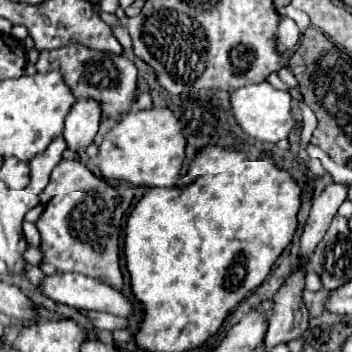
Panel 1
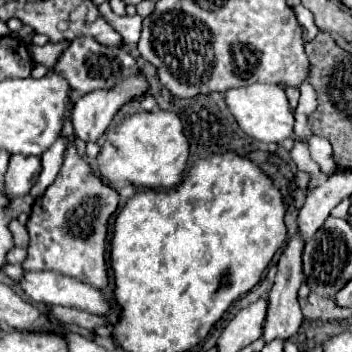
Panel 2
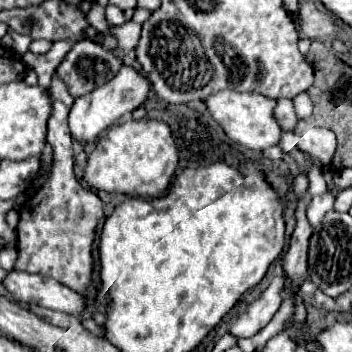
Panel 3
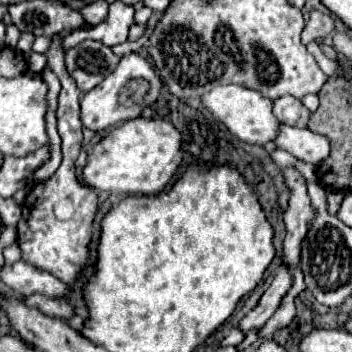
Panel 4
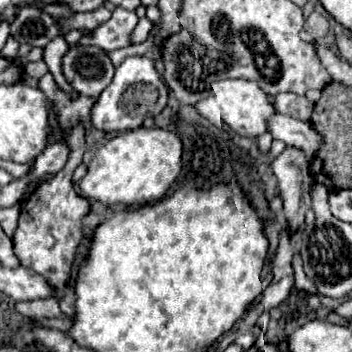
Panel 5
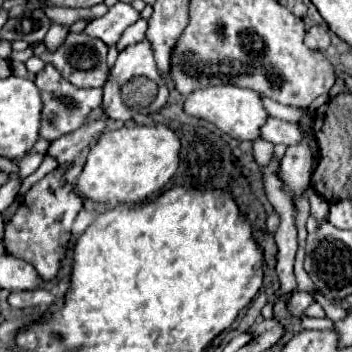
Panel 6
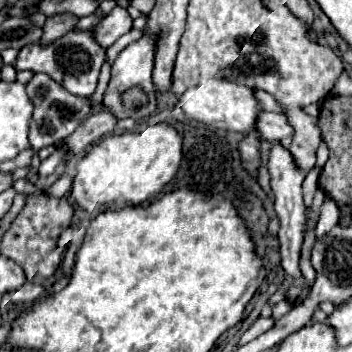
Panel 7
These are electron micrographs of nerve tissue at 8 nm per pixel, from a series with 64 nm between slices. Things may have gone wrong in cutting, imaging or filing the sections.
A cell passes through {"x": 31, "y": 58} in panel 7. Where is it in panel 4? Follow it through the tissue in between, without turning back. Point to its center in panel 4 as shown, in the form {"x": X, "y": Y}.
{"x": 88, "y": 64}

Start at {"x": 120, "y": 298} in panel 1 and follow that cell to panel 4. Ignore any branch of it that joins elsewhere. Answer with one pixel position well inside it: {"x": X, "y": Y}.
{"x": 25, "y": 280}

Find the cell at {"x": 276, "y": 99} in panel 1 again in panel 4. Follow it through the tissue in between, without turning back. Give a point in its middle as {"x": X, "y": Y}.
{"x": 245, "y": 112}

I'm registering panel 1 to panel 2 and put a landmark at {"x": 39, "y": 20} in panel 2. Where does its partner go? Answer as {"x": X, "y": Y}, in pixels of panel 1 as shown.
{"x": 30, "y": 22}

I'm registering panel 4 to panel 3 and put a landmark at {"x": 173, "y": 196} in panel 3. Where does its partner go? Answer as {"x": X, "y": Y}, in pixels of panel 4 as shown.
{"x": 179, "y": 191}

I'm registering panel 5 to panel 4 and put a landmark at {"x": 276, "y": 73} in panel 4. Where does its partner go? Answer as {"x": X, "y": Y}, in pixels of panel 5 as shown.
{"x": 275, "y": 66}

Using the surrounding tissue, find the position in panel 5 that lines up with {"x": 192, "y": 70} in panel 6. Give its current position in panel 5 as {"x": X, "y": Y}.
{"x": 193, "y": 77}

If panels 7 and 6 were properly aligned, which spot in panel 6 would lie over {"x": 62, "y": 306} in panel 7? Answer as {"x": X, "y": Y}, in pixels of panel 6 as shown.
{"x": 57, "y": 311}

